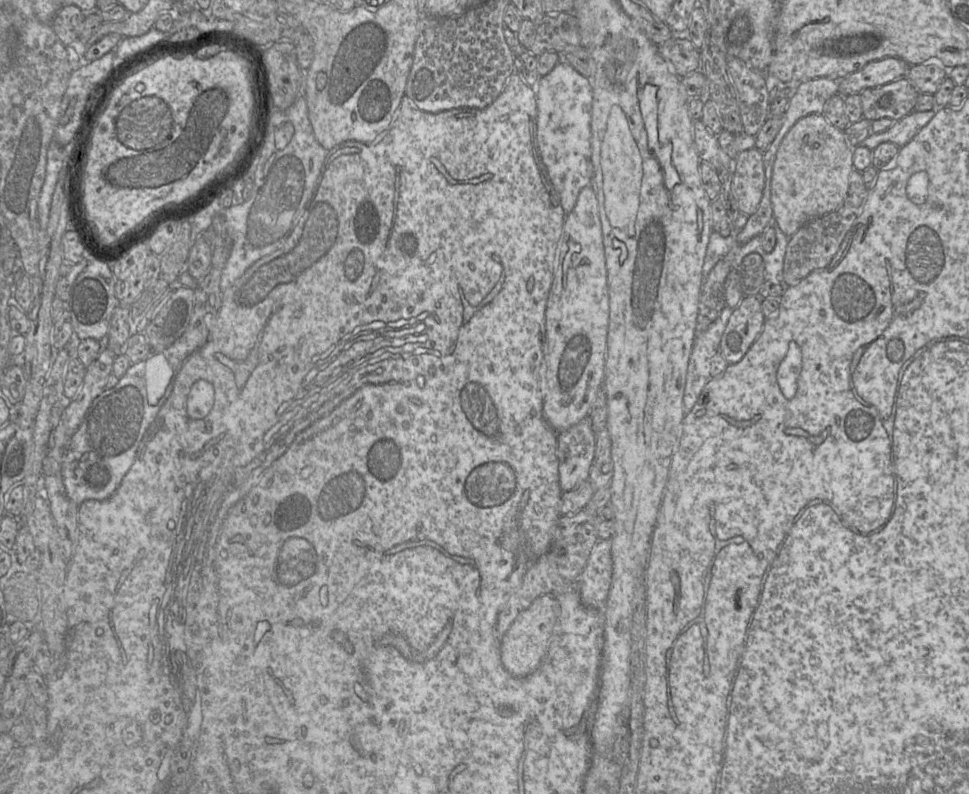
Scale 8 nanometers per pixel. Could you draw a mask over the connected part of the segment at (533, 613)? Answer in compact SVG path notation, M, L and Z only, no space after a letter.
M544 594L515 619L501 639L500 659L506 672L517 678L533 674L543 662L554 628L557 624L560 606L556 594Z

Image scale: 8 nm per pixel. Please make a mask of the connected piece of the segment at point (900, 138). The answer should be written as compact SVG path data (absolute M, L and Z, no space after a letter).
M935 109L925 112L913 111L907 116L895 121L887 130L881 133L871 133L859 145L863 145L873 151L881 143L891 142L901 148L912 140L935 114Z

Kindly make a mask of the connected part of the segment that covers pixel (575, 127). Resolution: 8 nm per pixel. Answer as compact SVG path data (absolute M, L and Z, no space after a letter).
M559 61L535 86L536 144L541 162L565 215L575 207L580 191L593 183L591 149L592 87L568 62Z

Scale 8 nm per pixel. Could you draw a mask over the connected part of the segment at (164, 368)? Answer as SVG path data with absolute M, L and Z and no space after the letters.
M155 353L146 364L145 382L148 400L156 405L167 390L172 378L172 367L163 353Z

